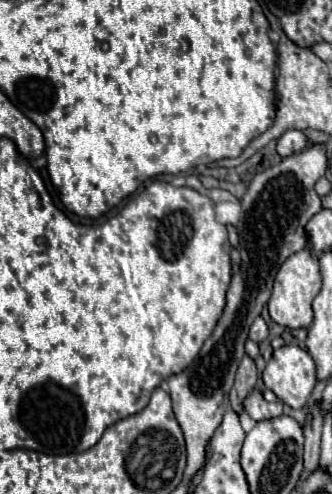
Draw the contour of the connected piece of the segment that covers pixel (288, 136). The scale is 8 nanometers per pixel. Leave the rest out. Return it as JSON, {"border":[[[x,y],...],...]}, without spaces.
{"border":[[[287,131],[281,135],[281,139],[277,143],[277,151],[281,157],[289,157],[289,155],[301,153],[307,145],[309,145],[309,141],[303,131]]]}

